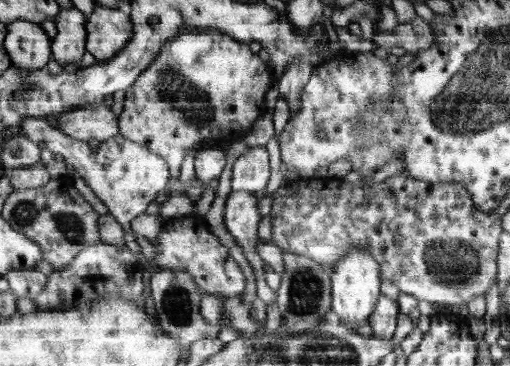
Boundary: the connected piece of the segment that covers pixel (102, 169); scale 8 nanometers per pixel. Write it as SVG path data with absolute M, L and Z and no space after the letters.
M26 120L22 122L22 134L38 144L42 150L50 150L56 156L62 156L66 166L80 174L80 178L86 182L86 186L94 192L94 196L100 200L102 206L106 206L108 214L126 230L130 228L130 220L142 216L150 202L158 200L160 192L166 192L170 186L170 180L174 178L174 172L170 170L170 162L152 152L150 148L130 142L124 136L116 136L114 140L108 140L100 144L98 150L94 150L88 142L74 140L70 136L64 136L58 128L50 126L44 120Z

